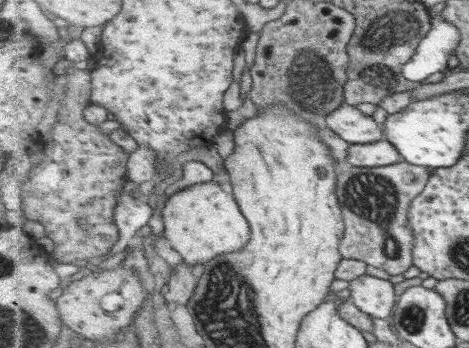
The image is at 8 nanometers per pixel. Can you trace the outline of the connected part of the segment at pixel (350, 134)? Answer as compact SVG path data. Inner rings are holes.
M343 104L336 112L327 116L326 124L350 145L369 144L385 138L383 125L377 124L373 116L367 116L349 104Z

